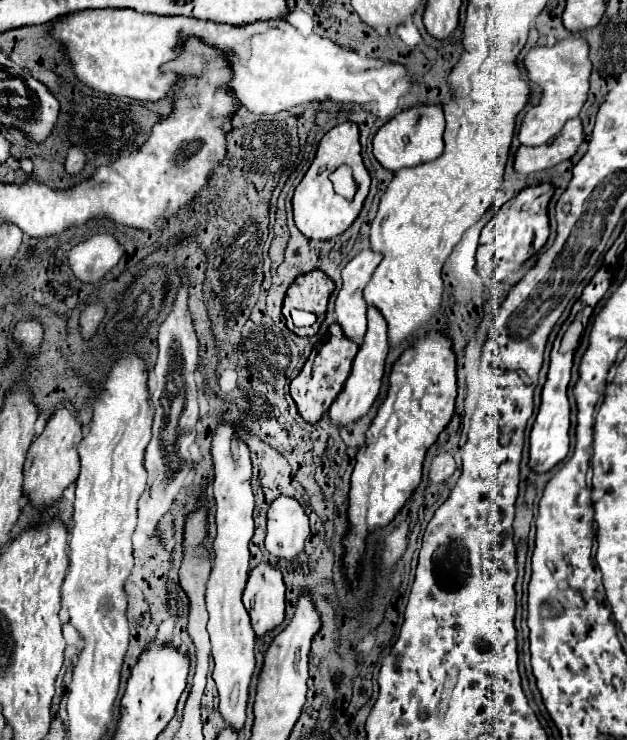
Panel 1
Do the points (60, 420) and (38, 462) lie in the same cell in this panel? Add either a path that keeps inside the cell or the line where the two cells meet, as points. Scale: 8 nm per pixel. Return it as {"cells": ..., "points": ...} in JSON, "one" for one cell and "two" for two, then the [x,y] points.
{"cells":"one","points":[[53,444]]}

